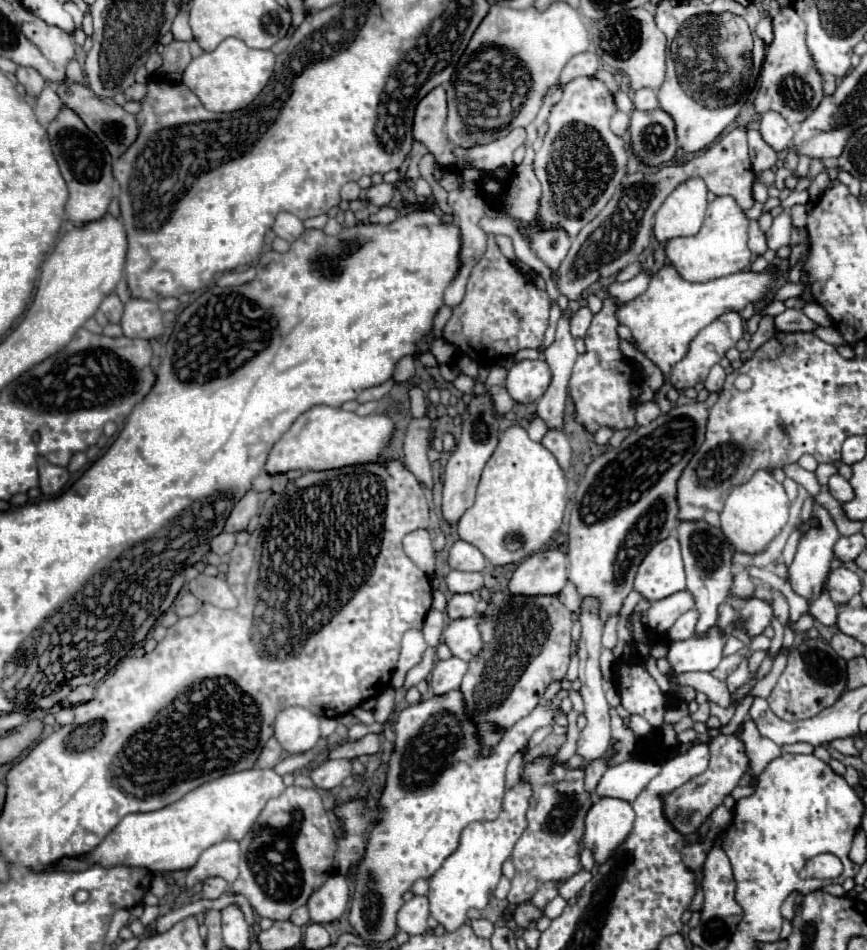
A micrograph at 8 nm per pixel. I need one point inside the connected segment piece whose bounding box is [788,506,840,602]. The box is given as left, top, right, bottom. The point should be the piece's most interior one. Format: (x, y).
(808, 572)

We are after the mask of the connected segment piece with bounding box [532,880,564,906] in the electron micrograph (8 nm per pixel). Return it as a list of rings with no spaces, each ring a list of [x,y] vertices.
[[[564,880],[562,882],[546,882],[534,896],[532,896],[532,902],[536,904],[536,906],[546,906],[552,898],[556,898],[558,896],[558,888],[564,884]]]

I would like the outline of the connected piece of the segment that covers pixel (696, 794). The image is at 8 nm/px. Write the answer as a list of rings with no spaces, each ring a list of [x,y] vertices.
[[[718,734],[710,742],[710,766],[706,768],[706,772],[692,778],[690,782],[686,782],[678,790],[674,790],[664,800],[666,818],[674,824],[674,828],[680,834],[684,834],[684,836],[694,834],[700,828],[700,824],[712,814],[712,810],[716,806],[720,806],[722,800],[736,788],[738,780],[746,774],[746,768],[748,768],[748,758],[746,758],[746,752],[744,752],[744,744],[736,736]]]

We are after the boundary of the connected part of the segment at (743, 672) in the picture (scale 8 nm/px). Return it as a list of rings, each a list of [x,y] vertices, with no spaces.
[[[744,658],[742,662],[740,662],[740,666],[726,678],[726,684],[728,684],[728,690],[730,692],[734,692],[738,686],[742,686],[746,680],[750,680],[752,678],[752,674],[750,674],[750,670],[748,670],[748,660]]]

